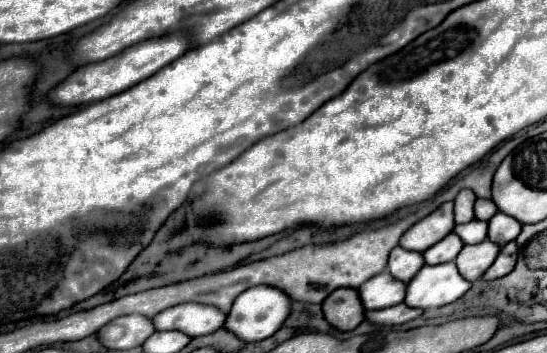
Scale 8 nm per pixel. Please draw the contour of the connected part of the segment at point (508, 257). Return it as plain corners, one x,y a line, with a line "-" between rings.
515,241
507,243
505,247
501,247
501,251
499,251
495,263
485,271
483,279
491,281
491,279
497,279
497,277
507,275
507,273
515,267
515,263
517,263
517,253
519,253
519,247
517,247

